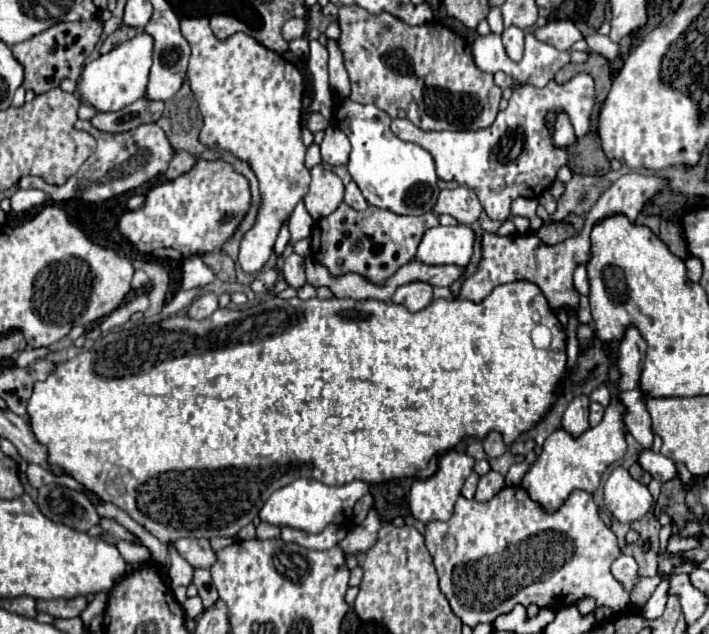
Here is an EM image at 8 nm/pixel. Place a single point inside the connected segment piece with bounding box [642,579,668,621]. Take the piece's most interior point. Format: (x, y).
(654, 608)

